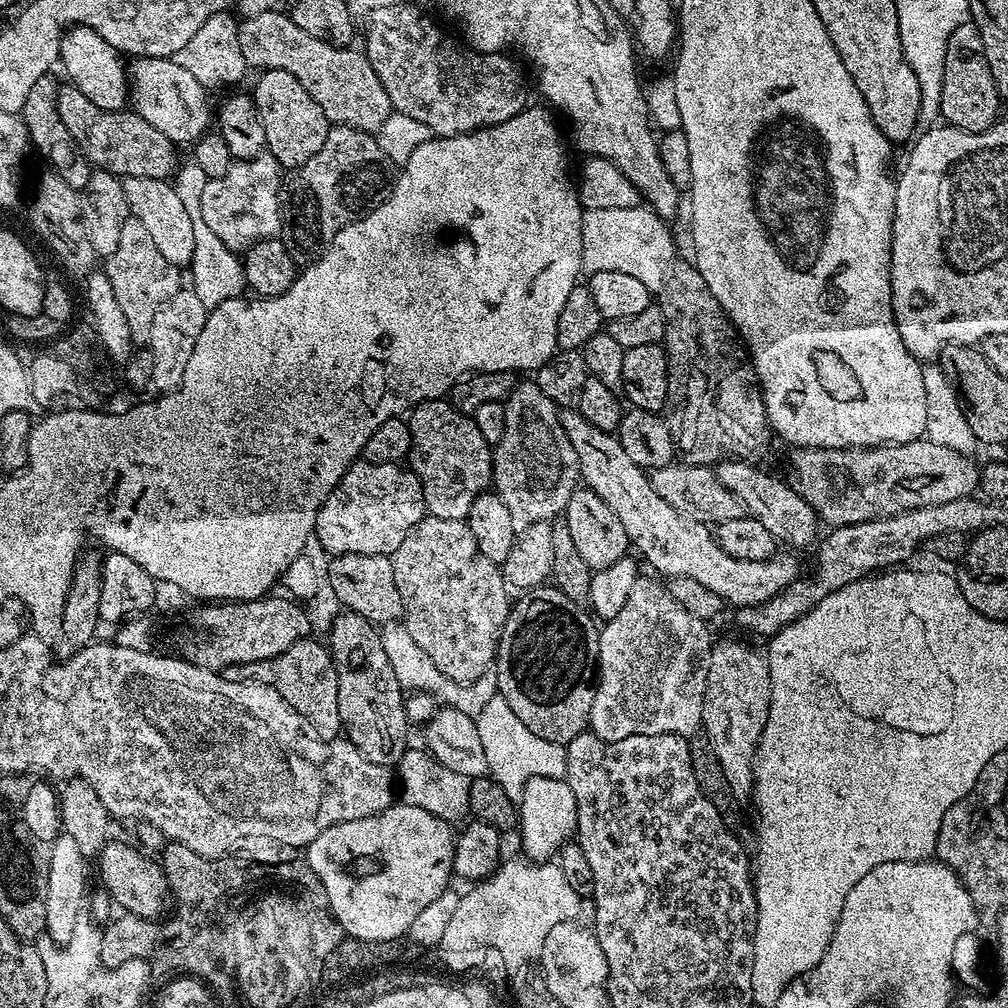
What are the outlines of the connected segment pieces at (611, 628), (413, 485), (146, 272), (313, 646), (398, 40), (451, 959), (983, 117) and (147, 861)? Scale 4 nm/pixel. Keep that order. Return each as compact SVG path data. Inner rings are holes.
M638 578L634 582L634 590L630 590L630 598L626 598L626 606L622 606L622 610L618 610L618 614L614 614L614 618L600 628L598 679L596 681L596 693L594 694L594 706L590 710L588 722L591 731L603 740L621 740L622 738L630 738L634 734L674 734L675 736L691 738L697 735L702 728L702 702L706 694L706 674L710 666L714 636L708 633L709 625L705 621L699 620L694 614L690 614L685 606L680 605L659 579L652 579L654 580Z
M361 458L348 467L348 473L320 507L314 540L328 551L329 557L342 554L391 556L425 515L422 485L411 467L375 464Z
M129 215L122 226L122 235L118 237L118 247L103 261L102 271L110 278L110 286L114 286L114 295L126 314L126 323L130 326L133 345L147 345L150 338L150 326L154 326L154 314L158 314L158 306L166 298L170 298L182 287L181 269L170 262L158 251L154 238L142 226L137 216Z
M316 638L299 640L273 660L259 660L243 665L242 672L247 679L269 684L308 723L309 729L323 740L334 740L341 735L338 714L338 665L334 656ZM324 646L324 648L323 648Z
M397 2L393 8L380 8L371 13L368 22L368 37L362 48L393 109L428 126L433 137L491 128L514 118L529 103L524 76L508 57L511 55L477 52L471 46L459 48L414 5Z
M521 856L522 858L508 858L501 861L500 867L486 879L475 883L468 892L464 892L458 902L457 909L454 910L453 917L450 918L449 924L446 925L445 933L442 934L442 939L436 947L436 954L439 954L444 965L452 968L456 972L464 972L466 970L474 970L478 966L486 963L488 960L492 964L496 964L502 968L510 966L516 961L518 969L525 969L528 965L533 963L533 960L539 955L540 948L545 944L545 940L550 930L554 926L560 925L562 922L576 920L579 917L579 912L584 904L583 897L577 894L576 890L571 889L570 882L567 881L566 876L562 873L559 863L556 862L541 862L534 861L530 858Z
M965 22L950 34L946 42L946 58L942 70L942 92L940 94L940 114L945 125L960 128L964 132L981 132L995 124L996 111L1002 107L986 54L982 50L982 34L978 34L976 25Z
M109 839L104 849L98 857L100 864L100 880L104 883L103 891L110 897L111 903L117 909L125 913L132 913L144 919L163 917L164 907L168 904L168 876L147 856L144 852L139 852L132 844L127 844L124 840Z

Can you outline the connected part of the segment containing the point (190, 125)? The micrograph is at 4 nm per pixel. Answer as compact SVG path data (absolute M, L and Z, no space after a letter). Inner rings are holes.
M141 56L133 59L130 64L130 96L137 114L146 118L150 126L162 130L162 134L166 134L166 138L170 138L177 146L195 145L196 141L209 131L209 93L193 74L185 67L178 66L173 58Z

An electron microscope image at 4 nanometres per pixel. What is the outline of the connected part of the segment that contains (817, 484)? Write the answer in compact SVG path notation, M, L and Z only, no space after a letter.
M927 438L904 444L877 445L874 448L795 447L789 452L791 454L788 458L788 482L816 512L817 517L832 528L957 501L958 498L972 496L979 487L979 465L975 465L967 453Z

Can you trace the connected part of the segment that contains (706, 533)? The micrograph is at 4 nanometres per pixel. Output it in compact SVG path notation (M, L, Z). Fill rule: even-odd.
M579 410L561 411L560 425L566 430L566 438L570 438L570 446L574 446L574 454L578 454L583 483L598 498L602 498L610 510L618 516L628 535L629 545L633 549L637 548L648 559L649 566L658 572L657 575L666 578L691 578L714 594L718 594L727 605L734 605L734 608L737 609L756 607L762 602L768 601L799 577L800 564L792 557L795 555L788 550L777 551L768 560L747 560L726 554L726 550L722 550L720 541L716 539L713 529L709 525L686 518L686 514L674 510L674 506L670 506L670 502L666 502L666 498L662 498L662 494L658 494L658 490L654 490L649 473L638 467L630 458L630 454L626 454L626 450L622 450L619 439L611 432L598 430L598 426L590 426L590 422L586 422L586 418L582 418Z

